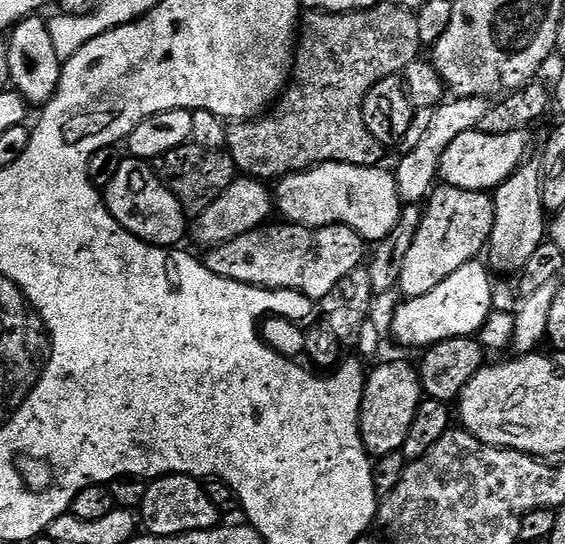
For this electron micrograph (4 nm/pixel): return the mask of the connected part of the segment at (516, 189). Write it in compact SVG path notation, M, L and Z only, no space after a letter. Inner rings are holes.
M538 163L520 164L519 169L508 180L494 189L493 199L493 230L485 256L492 273L518 274L522 272L525 262L529 262L530 256L536 252L537 246L544 244L549 232L549 214L543 209L541 202L541 174Z

